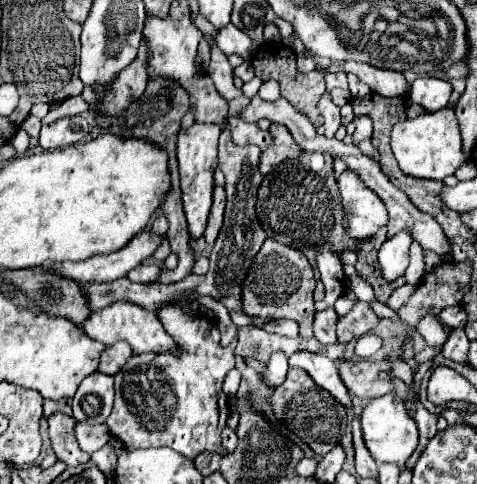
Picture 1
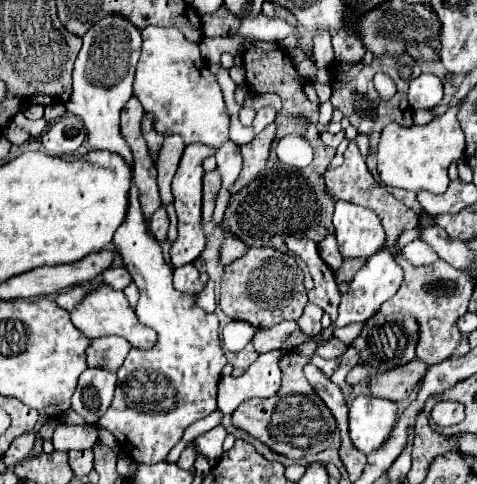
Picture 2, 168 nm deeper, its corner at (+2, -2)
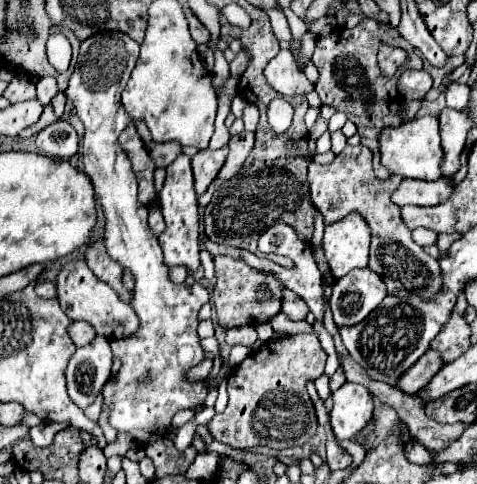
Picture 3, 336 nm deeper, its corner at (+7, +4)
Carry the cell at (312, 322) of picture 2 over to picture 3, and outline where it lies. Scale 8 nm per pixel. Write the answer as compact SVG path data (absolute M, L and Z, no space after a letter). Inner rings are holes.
M285 290L281 312L285 312L291 320L305 320L305 316L309 314L309 308L305 306L305 302L301 302L301 298L297 298L297 294L293 294L291 290Z

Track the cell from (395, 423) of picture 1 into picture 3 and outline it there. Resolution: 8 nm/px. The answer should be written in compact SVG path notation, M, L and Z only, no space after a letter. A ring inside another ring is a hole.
M345 382L333 392L333 402L329 416L337 440L355 440L373 418L375 402L371 392L361 384Z

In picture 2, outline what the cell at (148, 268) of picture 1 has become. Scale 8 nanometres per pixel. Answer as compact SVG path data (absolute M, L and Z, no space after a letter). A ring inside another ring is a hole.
M112 266L108 270L102 272L102 280L112 286L114 290L124 290L132 280L130 280L130 274L126 274L124 266Z

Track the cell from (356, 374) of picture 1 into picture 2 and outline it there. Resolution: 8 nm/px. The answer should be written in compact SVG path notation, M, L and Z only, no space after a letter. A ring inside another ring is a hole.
M412 360L410 364L404 364L390 372L378 374L370 382L370 394L378 396L378 398L394 400L394 402L404 400L424 380L426 372L428 372L428 364L424 364L422 360Z

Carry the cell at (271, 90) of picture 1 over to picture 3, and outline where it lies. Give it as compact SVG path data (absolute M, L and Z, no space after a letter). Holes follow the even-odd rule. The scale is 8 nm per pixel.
M247 104L243 110L243 122L245 122L245 130L255 130L257 122L259 122L259 108L255 104Z

